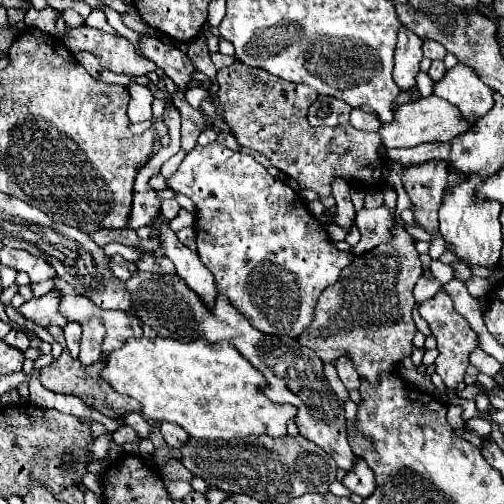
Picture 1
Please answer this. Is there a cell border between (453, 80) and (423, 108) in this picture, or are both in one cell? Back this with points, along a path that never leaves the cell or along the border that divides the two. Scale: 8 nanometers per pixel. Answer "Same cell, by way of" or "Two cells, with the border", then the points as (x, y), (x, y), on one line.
Two cells, with the border (434, 94), (436, 97), (441, 97), (448, 101), (448, 103), (457, 106), (460, 115), (472, 125)

